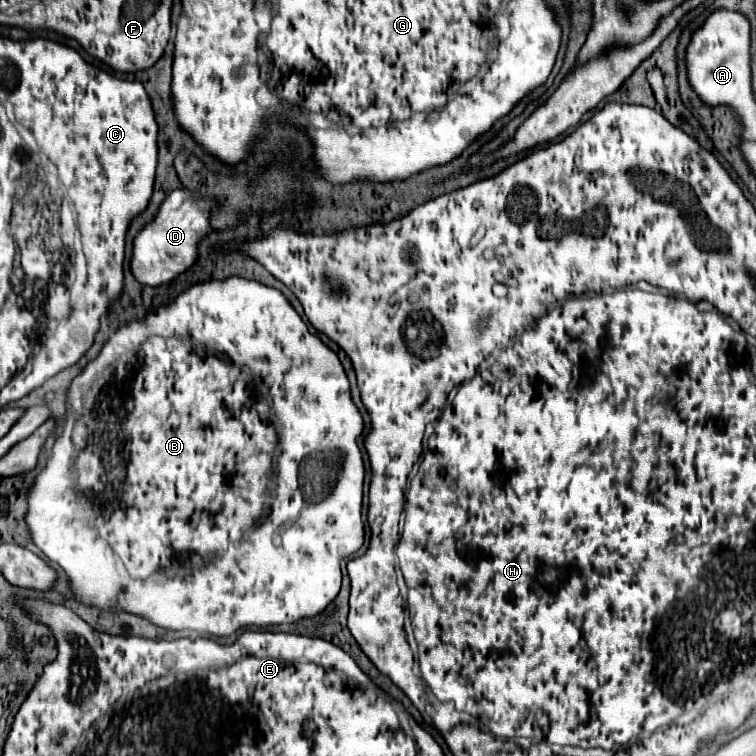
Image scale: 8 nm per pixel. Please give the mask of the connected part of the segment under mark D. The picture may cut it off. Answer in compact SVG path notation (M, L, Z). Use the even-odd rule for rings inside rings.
M173 190L159 206L155 218L143 226L133 242L131 272L137 282L145 286L159 286L171 282L185 272L197 258L197 242L209 232L209 212L213 200L203 200L189 190Z

